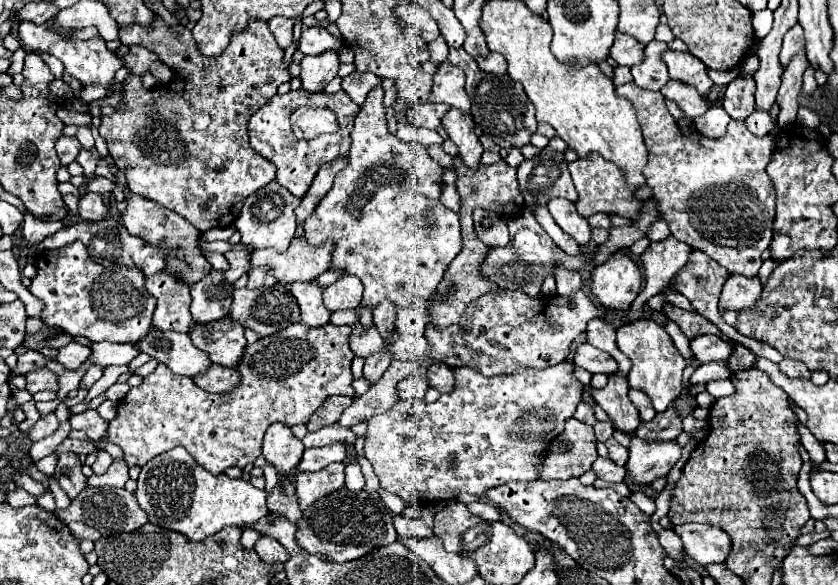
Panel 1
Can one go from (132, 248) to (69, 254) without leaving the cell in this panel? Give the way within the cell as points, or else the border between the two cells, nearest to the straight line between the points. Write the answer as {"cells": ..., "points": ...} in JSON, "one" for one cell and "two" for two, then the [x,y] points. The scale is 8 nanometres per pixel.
{"cells":"two","points":[[42,251],[64,247],[64,245],[80,240],[87,247],[90,257],[96,263],[100,263],[100,265],[107,268],[136,266],[144,274]]}

